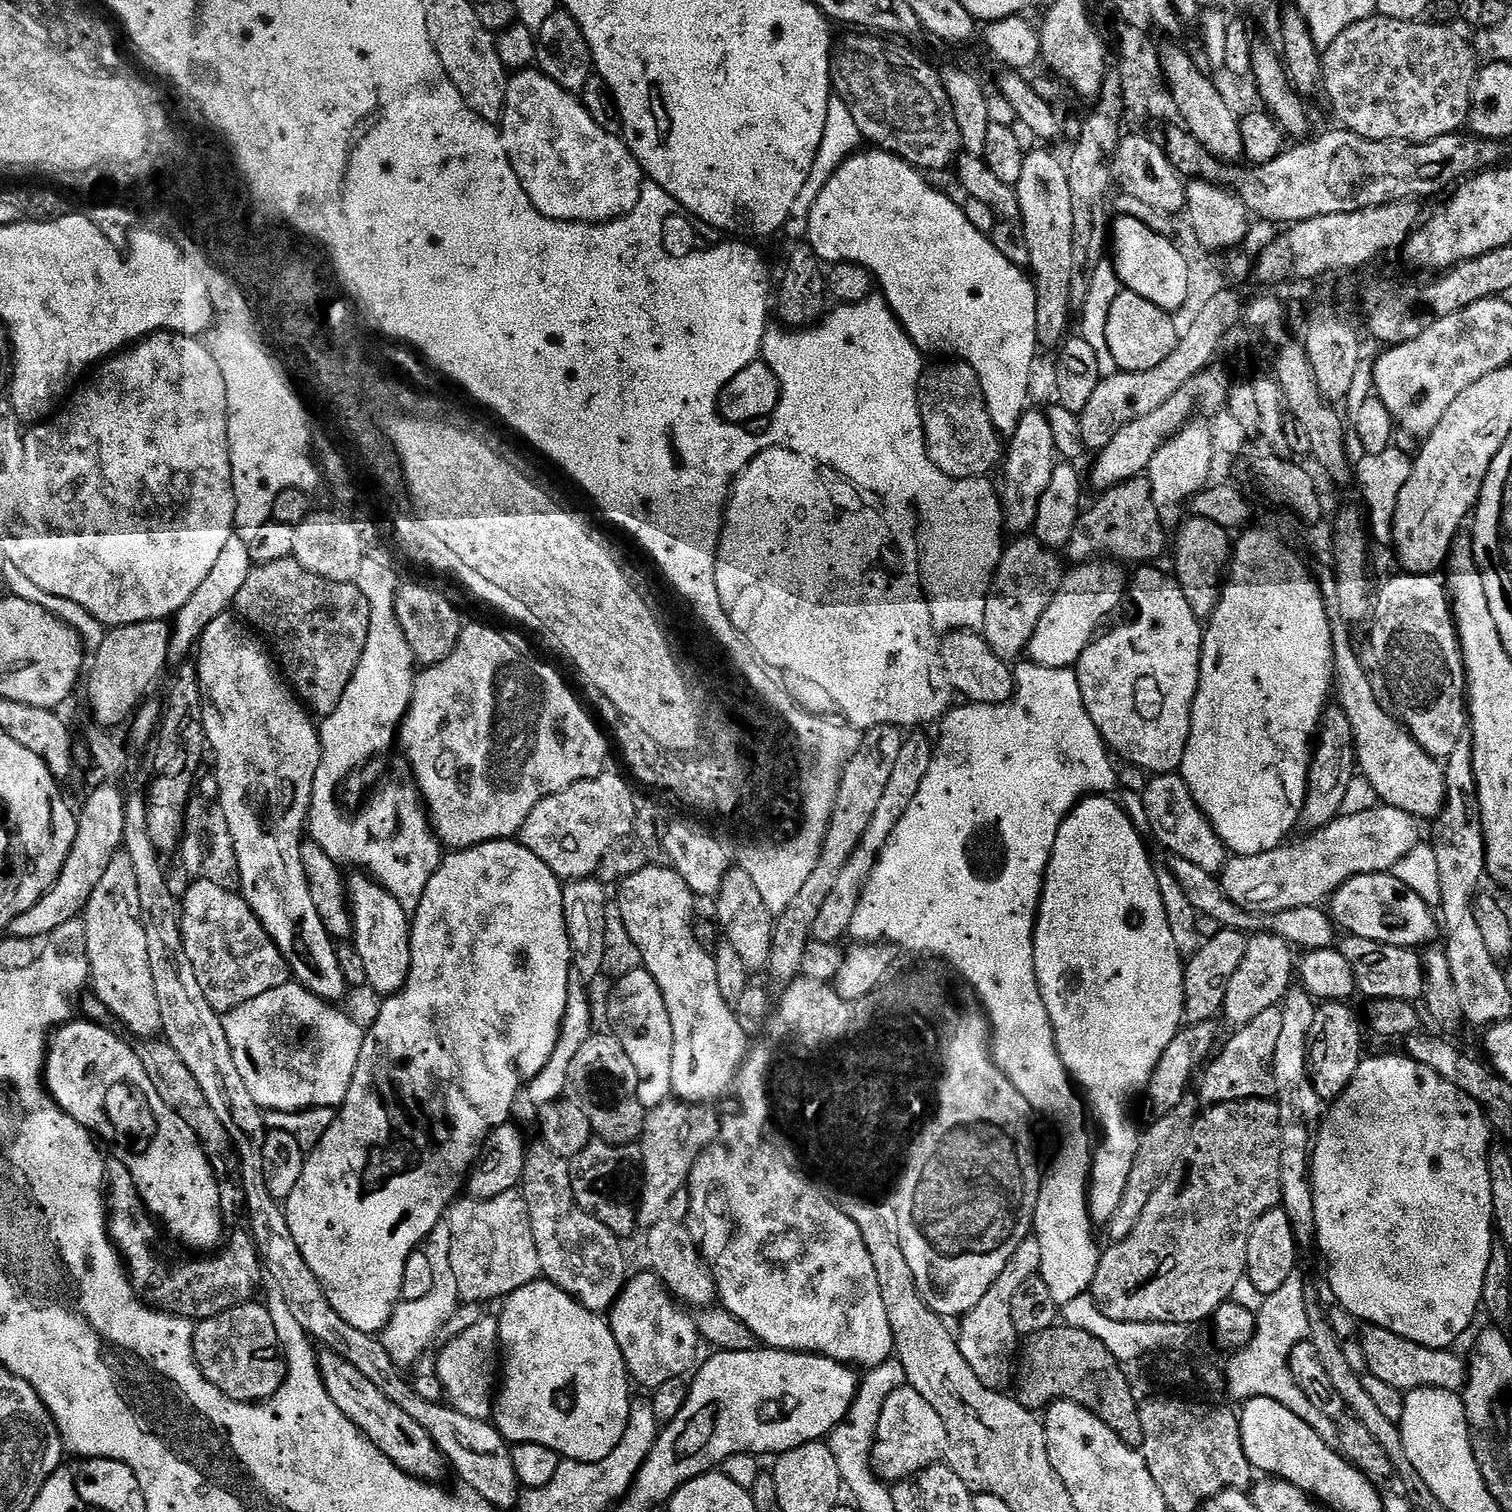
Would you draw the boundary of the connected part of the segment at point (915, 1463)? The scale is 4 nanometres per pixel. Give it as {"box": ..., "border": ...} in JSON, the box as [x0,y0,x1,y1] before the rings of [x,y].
{"box":[872,1387,947,1482],"border":[[[902,1387],[890,1394],[882,1408],[875,1446],[872,1448],[873,1472],[886,1482],[915,1477],[931,1465],[939,1463],[947,1453],[946,1426],[926,1398],[916,1390]]]}

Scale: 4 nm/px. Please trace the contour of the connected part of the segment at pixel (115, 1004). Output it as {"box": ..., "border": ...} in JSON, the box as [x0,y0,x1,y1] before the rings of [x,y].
{"box":[82,854,162,1038],"border":[[[118,854],[114,858],[114,862],[110,862],[106,874],[102,874],[98,886],[94,886],[94,894],[90,894],[90,902],[84,908],[82,919],[84,921],[84,951],[88,954],[91,991],[108,1007],[108,1011],[113,1017],[117,1016],[134,1035],[140,1036],[136,1038],[159,1037],[162,1032],[162,1010],[158,1010],[158,998],[154,991],[154,977],[150,975],[150,953],[146,951],[146,930],[142,930],[142,910],[138,907],[138,881],[134,875],[134,862],[130,862],[127,854]]]}

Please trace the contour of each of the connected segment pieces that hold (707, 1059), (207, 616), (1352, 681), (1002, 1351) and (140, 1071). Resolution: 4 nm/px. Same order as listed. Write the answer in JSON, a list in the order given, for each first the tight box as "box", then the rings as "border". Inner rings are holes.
[{"box":[618,866,750,1105],"border":[[[664,866],[657,872],[652,871],[648,868],[640,869],[619,883],[618,903],[622,922],[641,951],[643,968],[654,978],[654,982],[658,982],[666,1010],[670,1014],[670,1026],[674,1026],[673,1093],[687,1103],[707,1105],[712,1102],[708,1100],[716,1100],[733,1091],[736,1076],[750,1049],[750,1038],[738,1024],[733,1005],[728,1004],[726,998],[722,998],[722,990],[718,990],[718,973],[714,970],[713,953],[704,950],[694,938],[694,915],[690,909],[684,908],[678,897],[672,896],[672,880],[677,879],[675,869]]]},{"box":[169,534,254,666],"border":[[[234,534],[230,538],[230,542],[226,542],[216,565],[211,568],[210,574],[206,577],[206,582],[202,582],[202,586],[198,586],[198,590],[194,590],[194,595],[186,601],[186,606],[182,606],[182,610],[178,610],[176,615],[171,617],[169,665],[179,666],[185,663],[197,651],[206,626],[210,626],[210,622],[214,622],[214,618],[225,615],[235,605],[238,590],[242,590],[242,585],[246,582],[246,578],[250,578],[254,567],[248,543],[247,539]]]},{"box":[1316,567,1446,820],"border":[[[1331,567],[1318,570],[1316,581],[1331,632],[1334,690],[1338,706],[1350,722],[1357,767],[1372,784],[1383,805],[1400,809],[1418,820],[1434,820],[1444,808],[1446,790],[1443,767],[1435,757],[1418,746],[1407,729],[1374,697],[1369,671],[1352,642],[1351,625],[1342,618],[1335,571]]]},{"box":[958,1234,1042,1393],"border":[[[1030,1234],[1010,1254],[1010,1262],[1006,1262],[1006,1270],[994,1278],[994,1286],[982,1294],[978,1306],[965,1313],[959,1321],[958,1343],[962,1350],[962,1358],[970,1362],[970,1370],[978,1374],[978,1378],[990,1390],[1007,1393],[1014,1384],[1014,1369],[1018,1363],[1018,1333],[1014,1330],[1014,1318],[1010,1315],[1010,1302],[1014,1298],[1018,1286],[1022,1282],[1039,1276],[1042,1266],[1042,1246],[1038,1246],[1035,1235]]]},{"box":[44,1018,226,1253],"border":[[[80,1018],[61,1024],[52,1033],[44,1062],[46,1091],[63,1112],[70,1114],[70,1118],[91,1130],[101,1141],[104,1139],[112,1144],[111,1151],[124,1163],[126,1170],[130,1170],[142,1202],[171,1239],[173,1236],[186,1247],[197,1248],[200,1251],[197,1253],[211,1253],[221,1247],[226,1236],[224,1212],[220,1209],[220,1184],[212,1169],[215,1168],[213,1161],[204,1153],[194,1130],[190,1130],[174,1109],[166,1106],[160,1095],[152,1091],[150,1074],[146,1074],[142,1062],[136,1057],[135,1047],[104,1027],[108,1026]]]}]

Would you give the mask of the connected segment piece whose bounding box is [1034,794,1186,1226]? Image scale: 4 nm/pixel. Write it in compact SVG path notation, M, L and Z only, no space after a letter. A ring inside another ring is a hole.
M1108 794L1085 796L1072 813L1062 822L1058 830L1058 838L1054 838L1054 850L1050 854L1048 869L1044 872L1044 889L1040 895L1040 910L1036 913L1036 933L1034 934L1034 970L1036 981L1042 994L1042 1002L1046 1006L1046 1014L1052 1023L1056 1049L1061 1062L1066 1066L1069 1077L1085 1093L1090 1112L1096 1115L1100 1128L1104 1131L1104 1141L1095 1149L1092 1166L1090 1169L1090 1183L1088 1185L1088 1214L1092 1218L1093 1225L1104 1226L1112 1219L1113 1214L1124 1197L1126 1182L1130 1178L1132 1163L1135 1161L1136 1151L1139 1148L1141 1133L1136 1128L1134 1121L1128 1117L1128 1107L1132 1104L1132 1095L1149 1087L1153 1083L1156 1070L1160 1066L1160 1059L1175 1038L1176 1033L1182 1027L1184 1014L1184 965L1185 957L1178 954L1178 946L1174 946L1174 934L1170 934L1170 918L1166 918L1166 906L1162 902L1162 894L1158 890L1158 878L1156 868L1148 857L1148 848L1140 837L1141 829L1132 821L1127 811L1123 812L1112 801L1113 797Z

